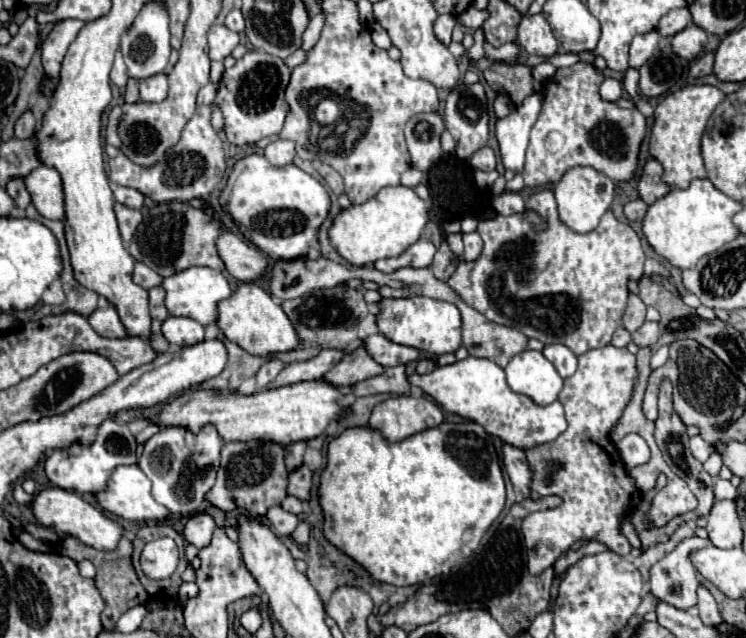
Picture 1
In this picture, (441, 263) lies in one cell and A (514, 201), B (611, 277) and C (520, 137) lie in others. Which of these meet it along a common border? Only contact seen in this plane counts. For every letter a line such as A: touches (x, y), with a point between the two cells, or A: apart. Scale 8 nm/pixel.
A: apart
B: touches (454, 270)
C: apart

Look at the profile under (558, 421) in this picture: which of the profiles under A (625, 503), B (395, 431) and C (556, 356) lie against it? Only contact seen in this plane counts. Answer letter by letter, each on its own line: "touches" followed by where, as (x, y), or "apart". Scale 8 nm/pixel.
A: touches (560, 434)
B: touches (436, 402)
C: apart

